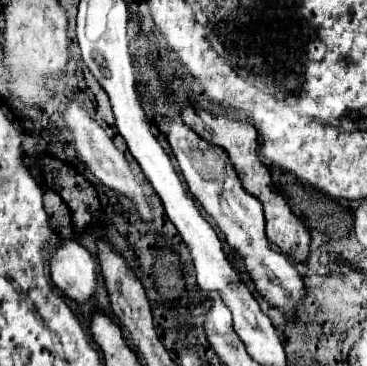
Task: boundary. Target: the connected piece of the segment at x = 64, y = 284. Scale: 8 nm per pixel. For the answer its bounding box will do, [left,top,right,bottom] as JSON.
[50,240,96,306]

